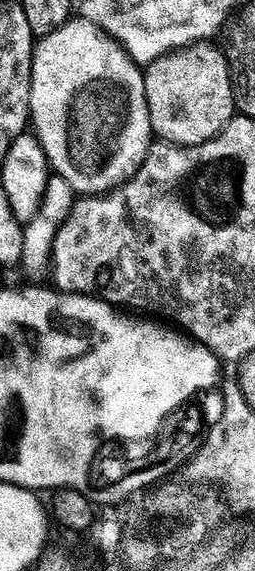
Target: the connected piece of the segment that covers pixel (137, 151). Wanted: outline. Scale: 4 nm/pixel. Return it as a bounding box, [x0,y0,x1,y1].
[30,19,155,195]

